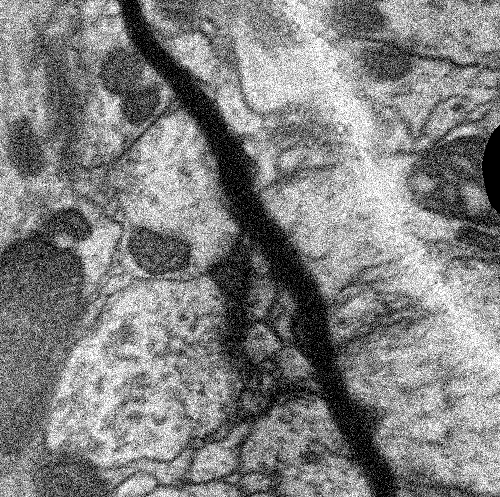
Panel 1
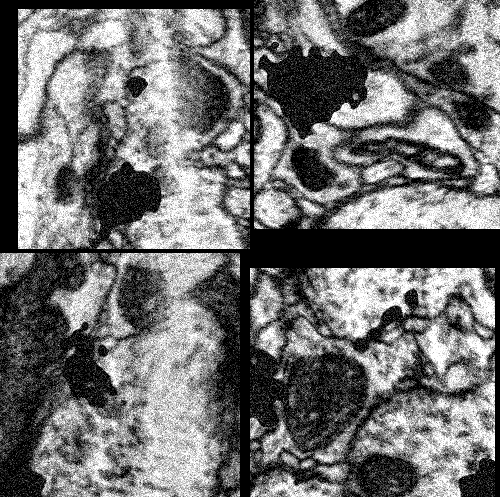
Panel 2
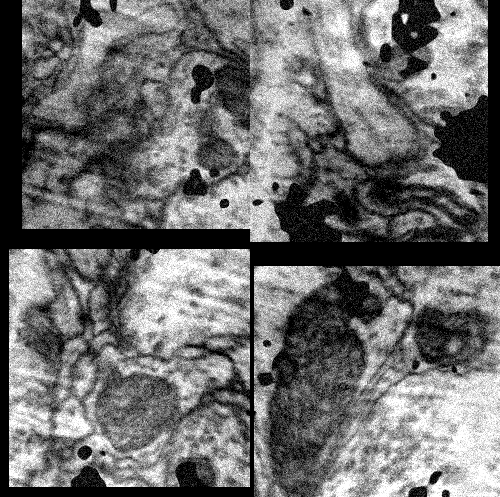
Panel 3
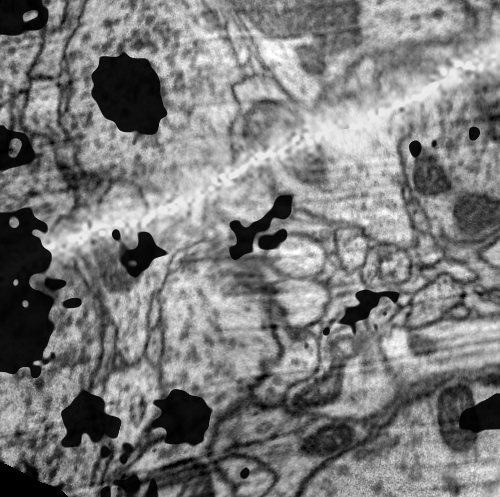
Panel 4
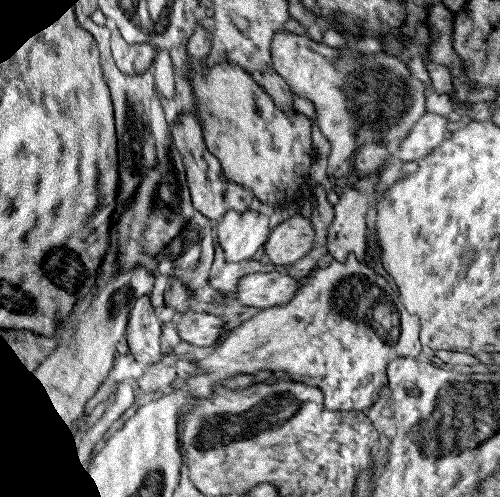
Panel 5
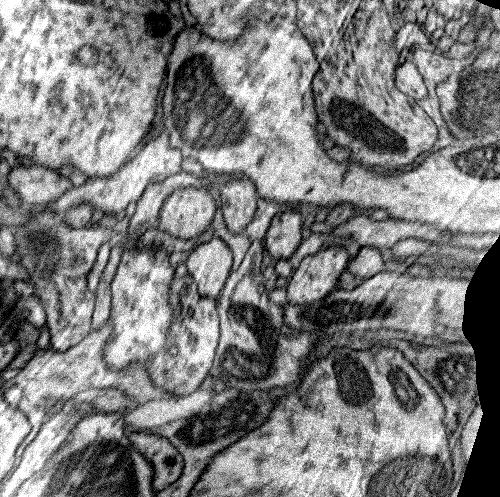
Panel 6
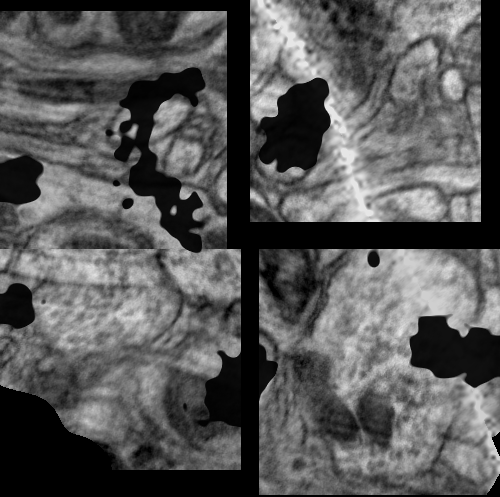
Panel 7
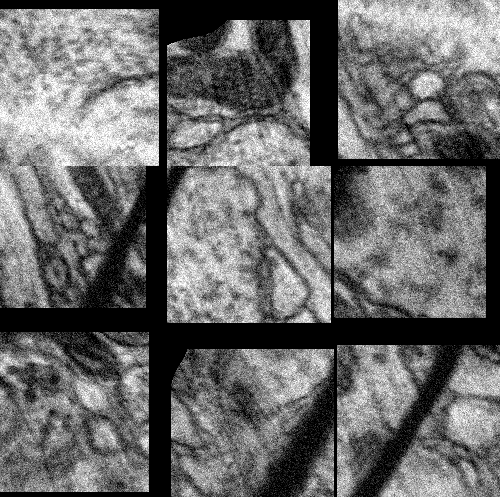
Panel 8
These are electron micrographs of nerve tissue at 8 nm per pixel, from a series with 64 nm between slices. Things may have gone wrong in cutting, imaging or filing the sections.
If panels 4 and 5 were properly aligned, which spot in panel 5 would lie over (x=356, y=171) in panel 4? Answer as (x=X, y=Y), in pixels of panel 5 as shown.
(x=334, y=333)

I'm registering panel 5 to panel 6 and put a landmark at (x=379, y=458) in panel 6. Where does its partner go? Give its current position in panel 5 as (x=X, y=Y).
(x=0, y=217)

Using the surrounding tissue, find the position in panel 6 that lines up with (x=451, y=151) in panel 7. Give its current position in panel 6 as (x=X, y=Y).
(x=22, y=245)

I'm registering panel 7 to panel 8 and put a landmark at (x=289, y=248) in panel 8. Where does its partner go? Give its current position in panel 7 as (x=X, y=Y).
(x=390, y=182)

